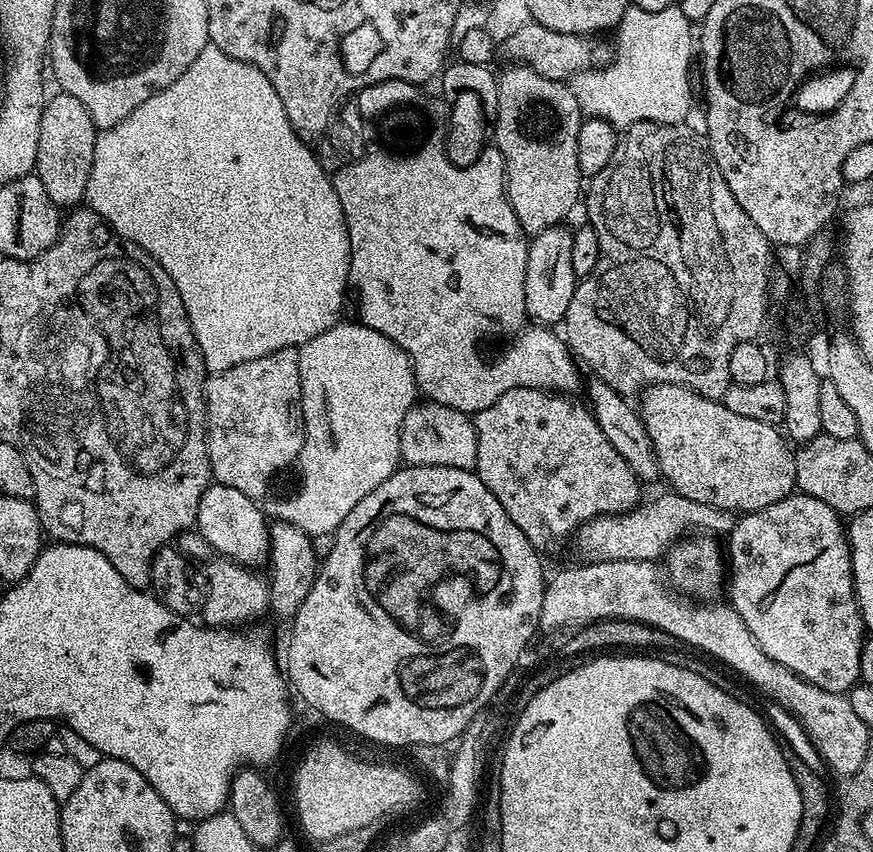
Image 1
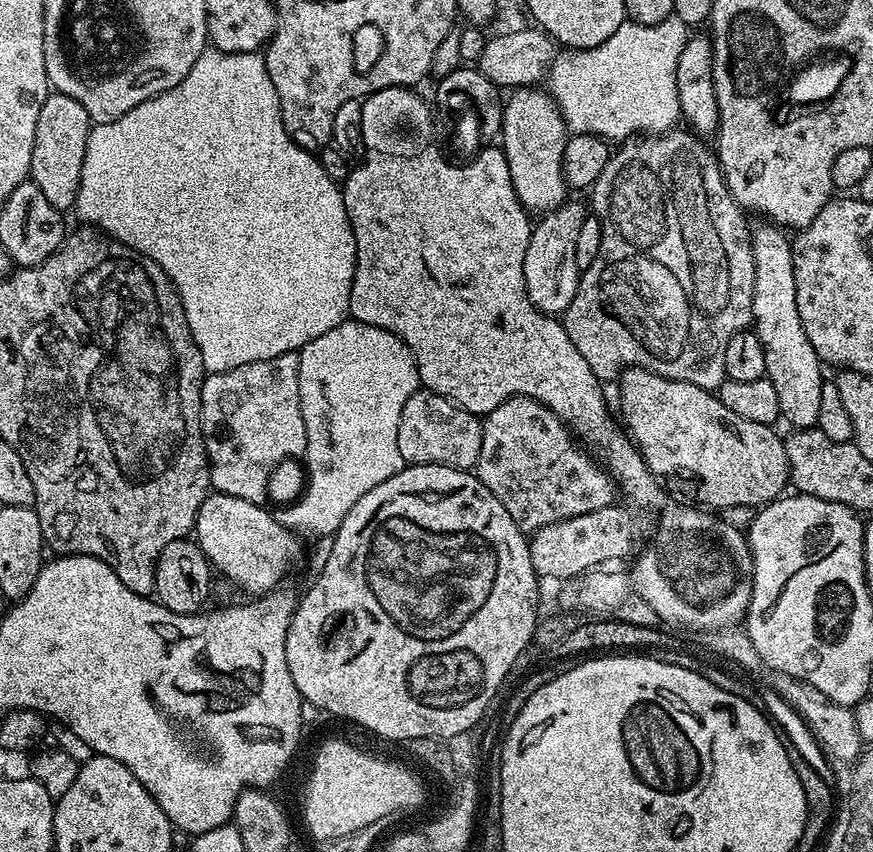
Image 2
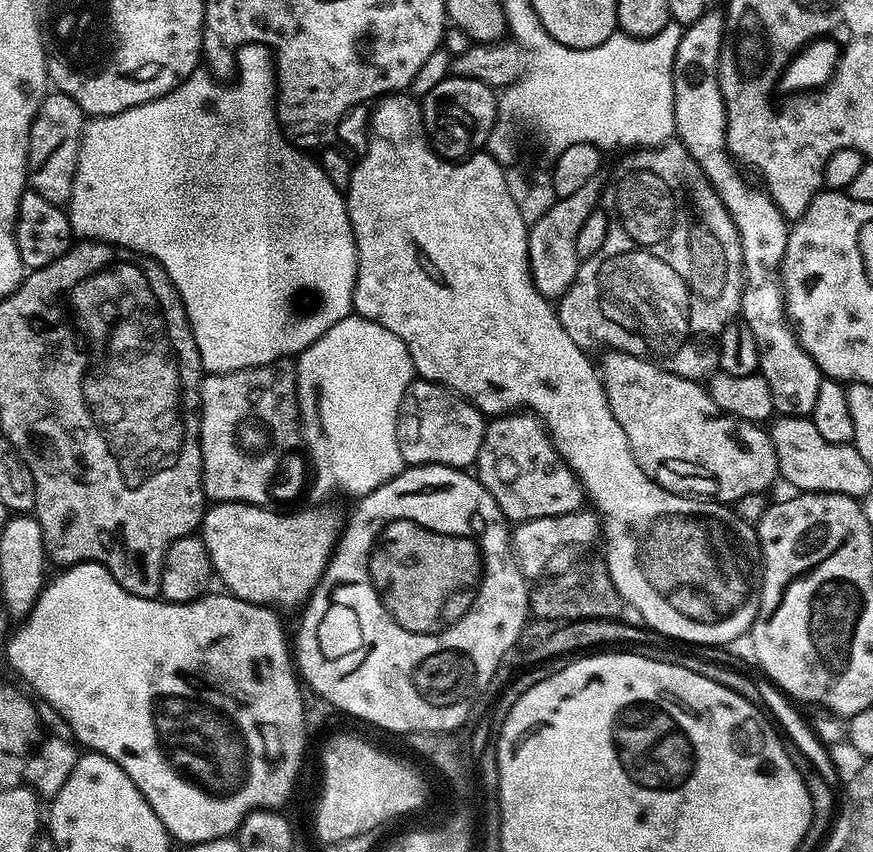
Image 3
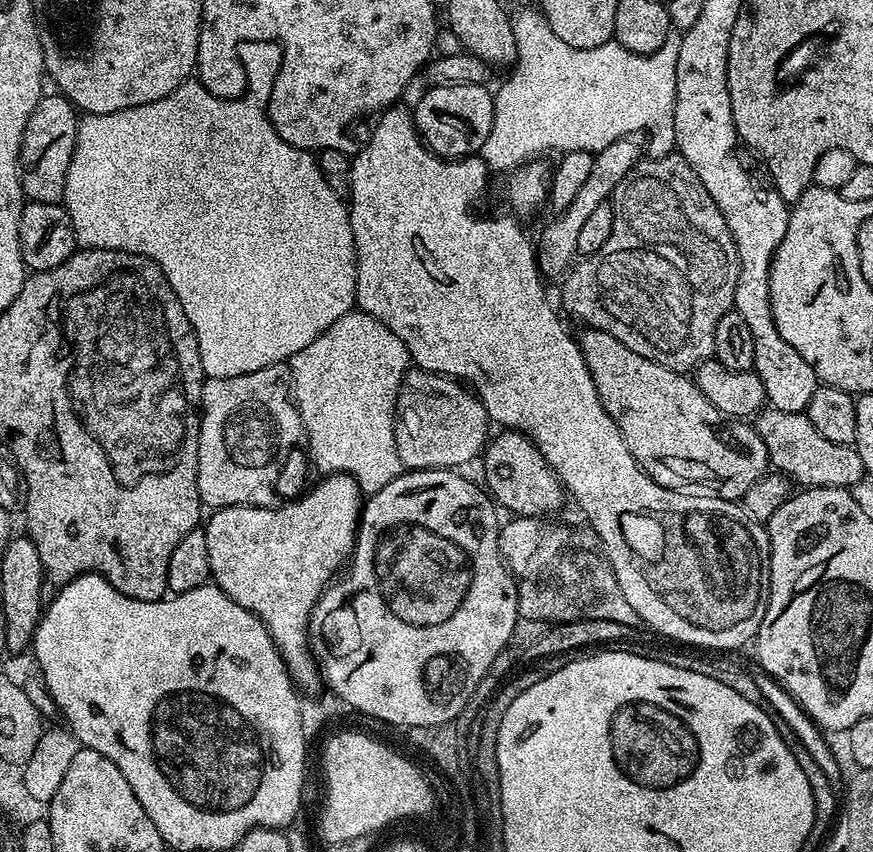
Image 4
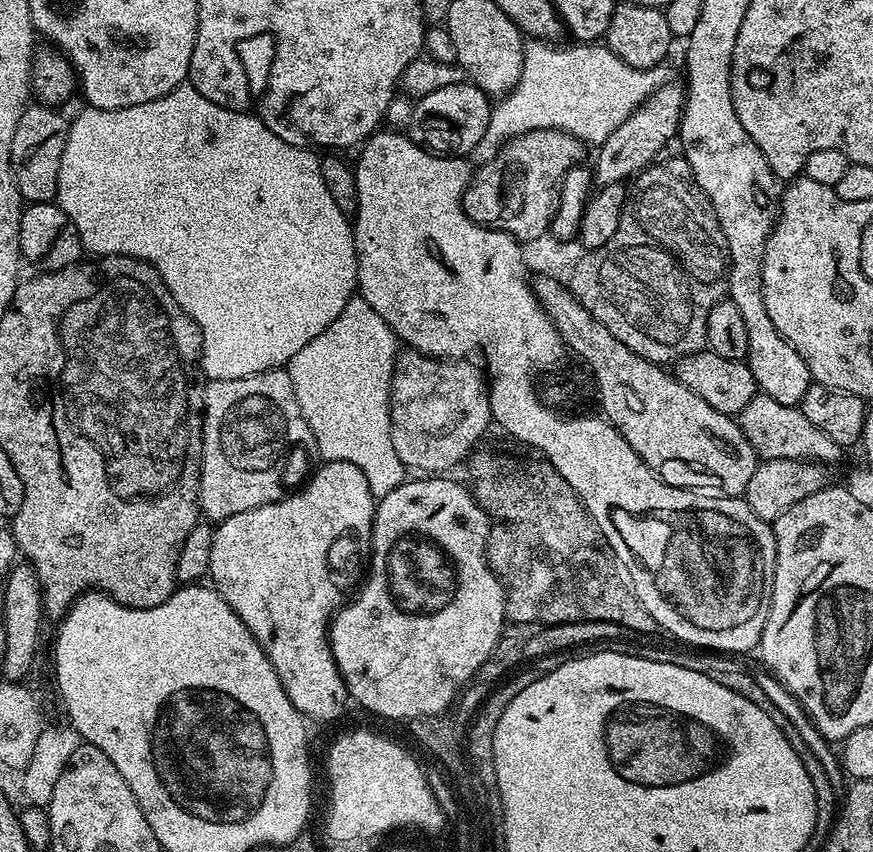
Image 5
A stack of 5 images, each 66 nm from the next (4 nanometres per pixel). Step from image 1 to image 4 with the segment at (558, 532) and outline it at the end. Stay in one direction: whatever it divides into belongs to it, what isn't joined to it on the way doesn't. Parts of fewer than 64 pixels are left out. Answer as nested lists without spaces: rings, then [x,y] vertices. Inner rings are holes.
[[[504,430],[499,434],[501,436],[493,435],[487,441],[482,452],[483,483],[493,501],[503,511],[505,508],[506,511],[513,512],[516,518],[535,518],[534,516],[544,516],[547,512],[558,511],[566,501],[566,489],[538,446],[523,432]]]

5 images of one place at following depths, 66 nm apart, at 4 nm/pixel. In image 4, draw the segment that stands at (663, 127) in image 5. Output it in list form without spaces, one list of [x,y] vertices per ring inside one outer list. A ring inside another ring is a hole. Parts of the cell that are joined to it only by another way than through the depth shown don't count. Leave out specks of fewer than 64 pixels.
[[[625,138],[618,142],[610,142],[600,152],[594,155],[594,167],[590,169],[590,175],[586,182],[578,190],[578,195],[574,197],[574,202],[566,206],[562,213],[553,215],[553,220],[544,228],[544,233],[538,240],[538,267],[545,277],[557,276],[563,277],[565,273],[573,267],[578,253],[578,233],[582,231],[582,225],[586,223],[586,217],[589,216],[596,207],[602,206],[611,197],[612,191],[626,178],[626,174],[642,158],[642,148],[635,144],[635,139]]]

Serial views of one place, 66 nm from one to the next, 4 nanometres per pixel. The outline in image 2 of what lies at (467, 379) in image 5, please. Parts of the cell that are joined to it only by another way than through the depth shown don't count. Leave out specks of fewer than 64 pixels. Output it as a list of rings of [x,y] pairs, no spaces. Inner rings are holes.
[[[418,390],[410,398],[406,398],[406,406],[402,406],[402,418],[398,422],[398,450],[402,454],[402,458],[408,464],[448,464],[452,468],[462,468],[465,470],[472,470],[476,467],[476,459],[480,453],[482,446],[482,420],[479,416],[474,416],[472,413],[467,412],[464,408],[458,408],[451,400],[444,396],[439,396],[427,390]]]

